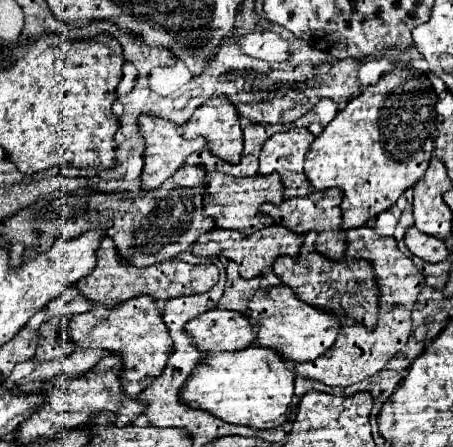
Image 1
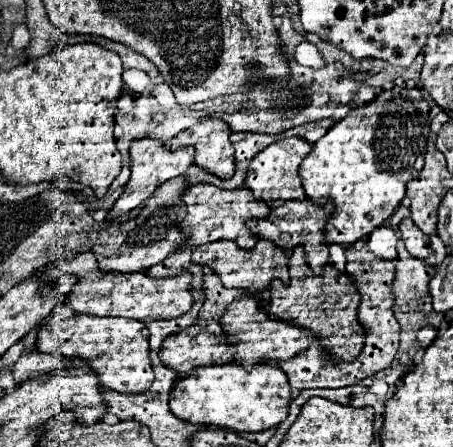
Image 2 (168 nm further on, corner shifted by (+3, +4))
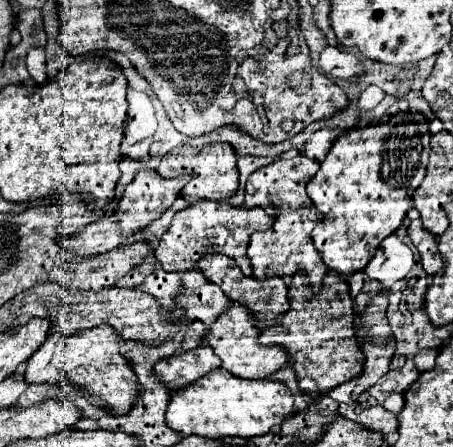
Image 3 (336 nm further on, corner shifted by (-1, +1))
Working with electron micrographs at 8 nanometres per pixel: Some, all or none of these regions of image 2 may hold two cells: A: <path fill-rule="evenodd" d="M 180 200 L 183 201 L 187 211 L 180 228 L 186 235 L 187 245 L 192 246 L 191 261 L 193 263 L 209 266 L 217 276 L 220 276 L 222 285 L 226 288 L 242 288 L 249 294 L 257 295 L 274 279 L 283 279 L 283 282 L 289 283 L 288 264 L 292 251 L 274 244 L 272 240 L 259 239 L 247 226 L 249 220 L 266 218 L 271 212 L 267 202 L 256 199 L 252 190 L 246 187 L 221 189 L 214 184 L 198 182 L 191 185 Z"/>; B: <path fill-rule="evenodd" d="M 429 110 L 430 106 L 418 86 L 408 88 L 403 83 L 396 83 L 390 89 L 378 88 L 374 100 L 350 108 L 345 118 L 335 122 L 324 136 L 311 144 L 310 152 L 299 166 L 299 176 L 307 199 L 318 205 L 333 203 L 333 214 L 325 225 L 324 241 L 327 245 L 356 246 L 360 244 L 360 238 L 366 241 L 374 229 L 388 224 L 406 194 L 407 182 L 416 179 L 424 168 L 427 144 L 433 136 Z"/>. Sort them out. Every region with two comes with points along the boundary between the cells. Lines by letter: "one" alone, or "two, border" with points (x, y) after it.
A: two, border (258, 238), (253, 246), (248, 249), (240, 247), (231, 239), (224, 238), (192, 247)
B: one

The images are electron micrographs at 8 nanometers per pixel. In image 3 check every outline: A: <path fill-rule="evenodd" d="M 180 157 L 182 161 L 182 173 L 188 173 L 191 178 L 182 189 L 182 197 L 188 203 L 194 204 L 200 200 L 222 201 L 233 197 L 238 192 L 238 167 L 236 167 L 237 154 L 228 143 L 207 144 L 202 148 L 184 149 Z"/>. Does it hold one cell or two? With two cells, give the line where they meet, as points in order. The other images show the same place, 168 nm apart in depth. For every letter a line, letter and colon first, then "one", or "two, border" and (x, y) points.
A: one

